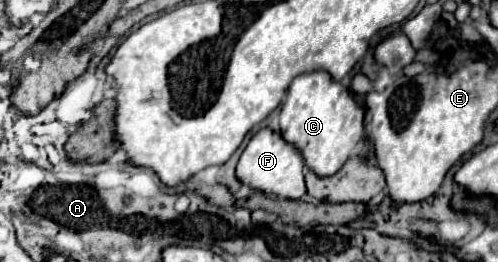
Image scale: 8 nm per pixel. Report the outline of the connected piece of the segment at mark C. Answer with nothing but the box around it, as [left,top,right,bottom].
[280,71,364,177]

